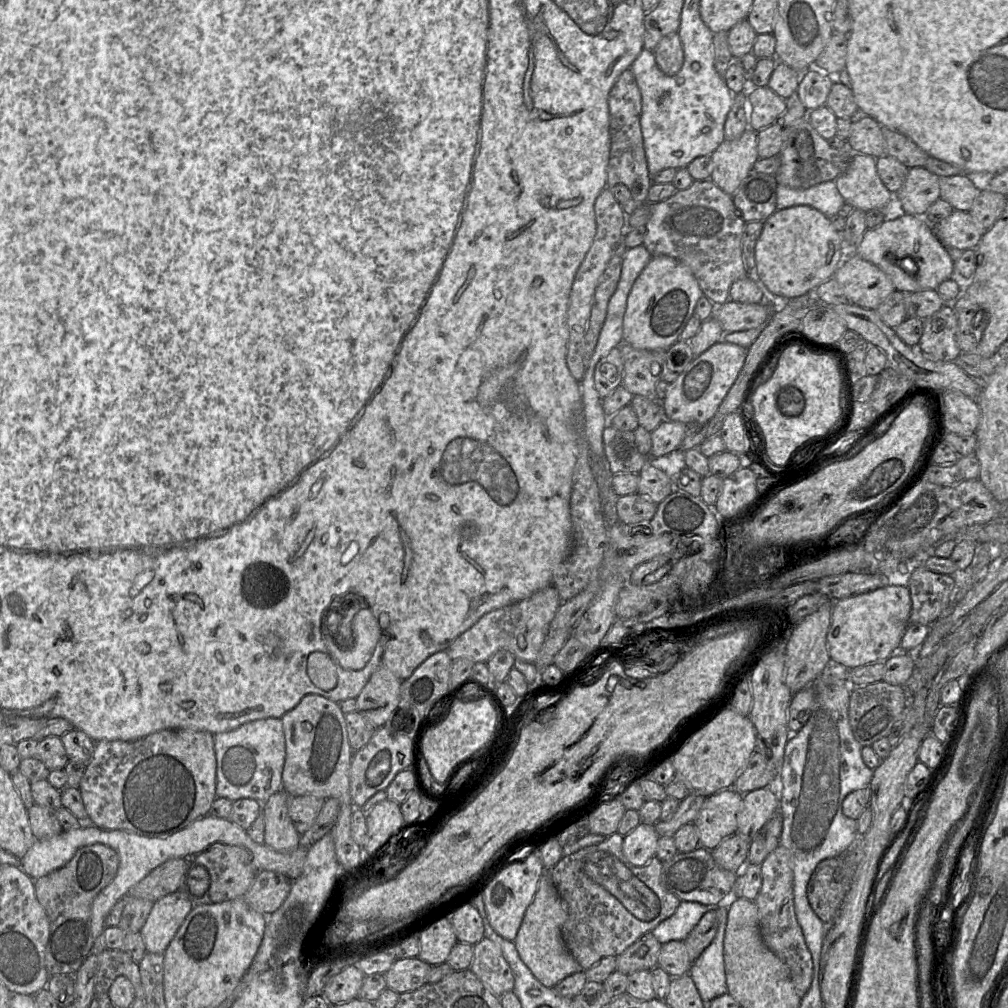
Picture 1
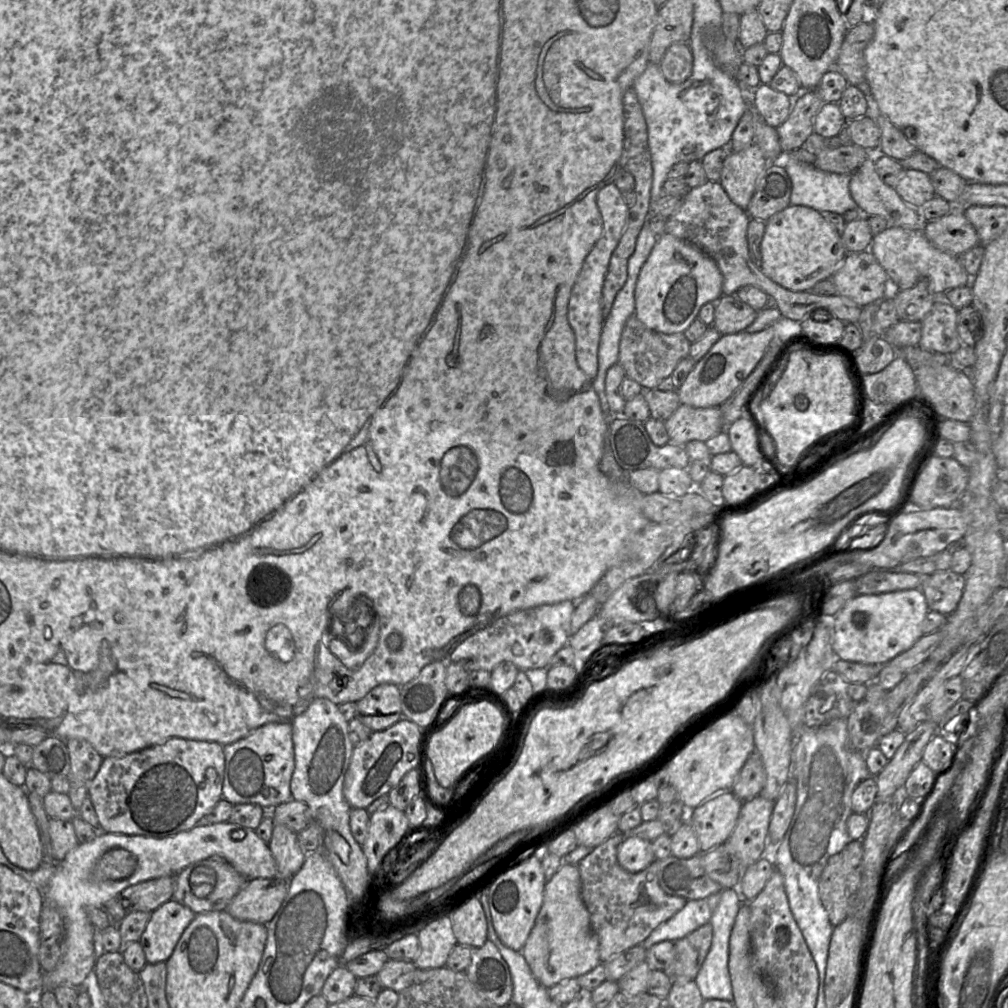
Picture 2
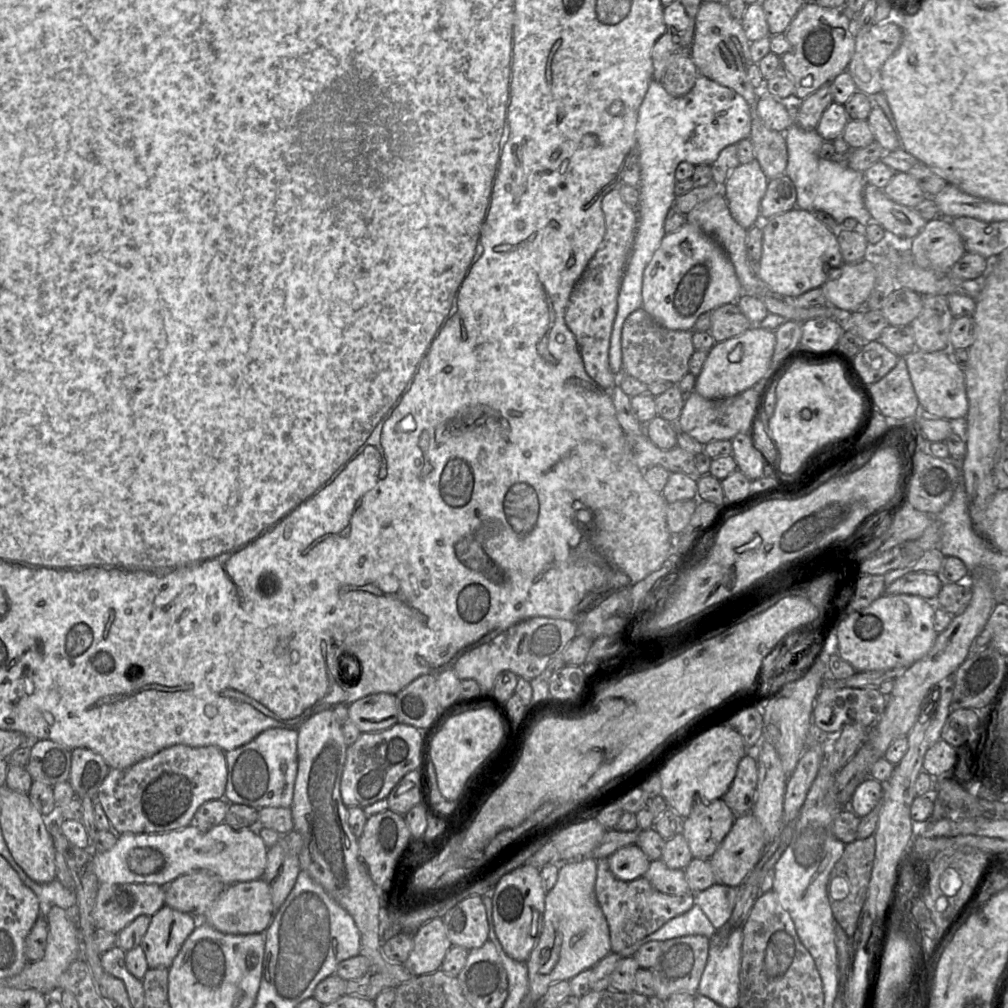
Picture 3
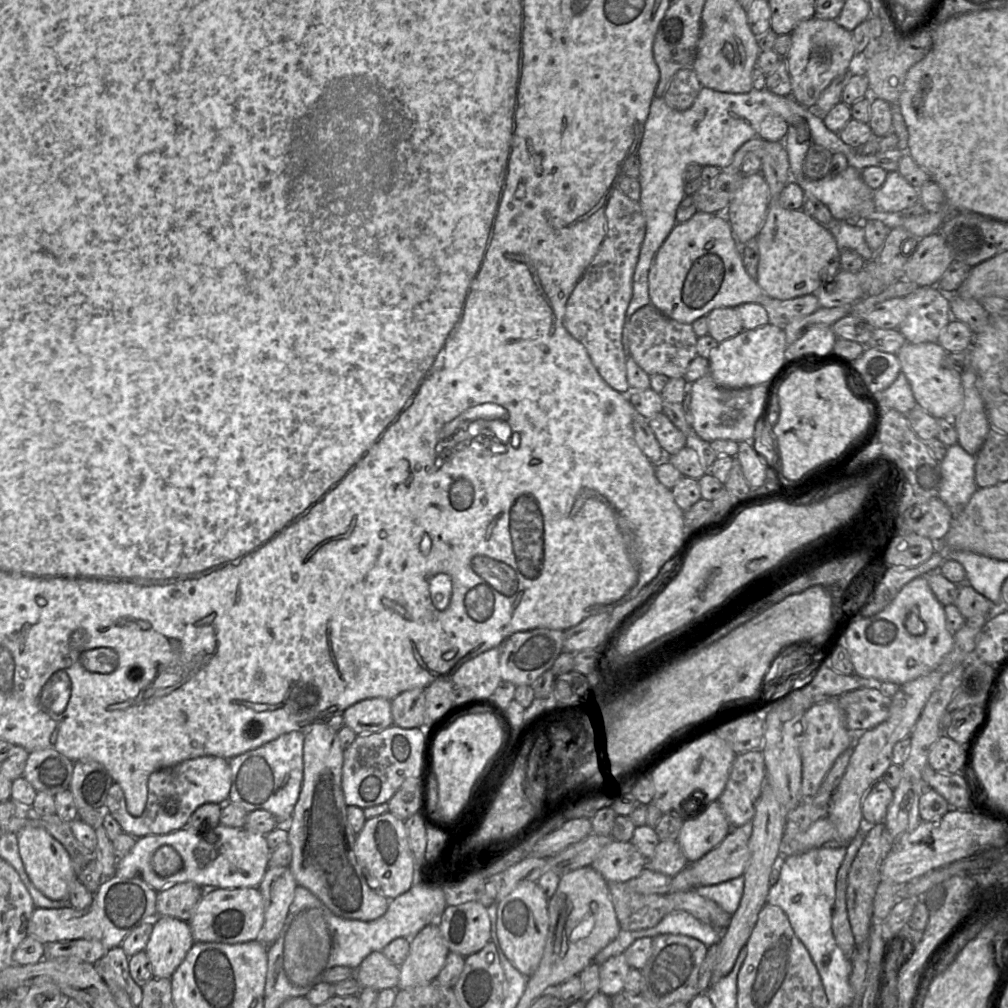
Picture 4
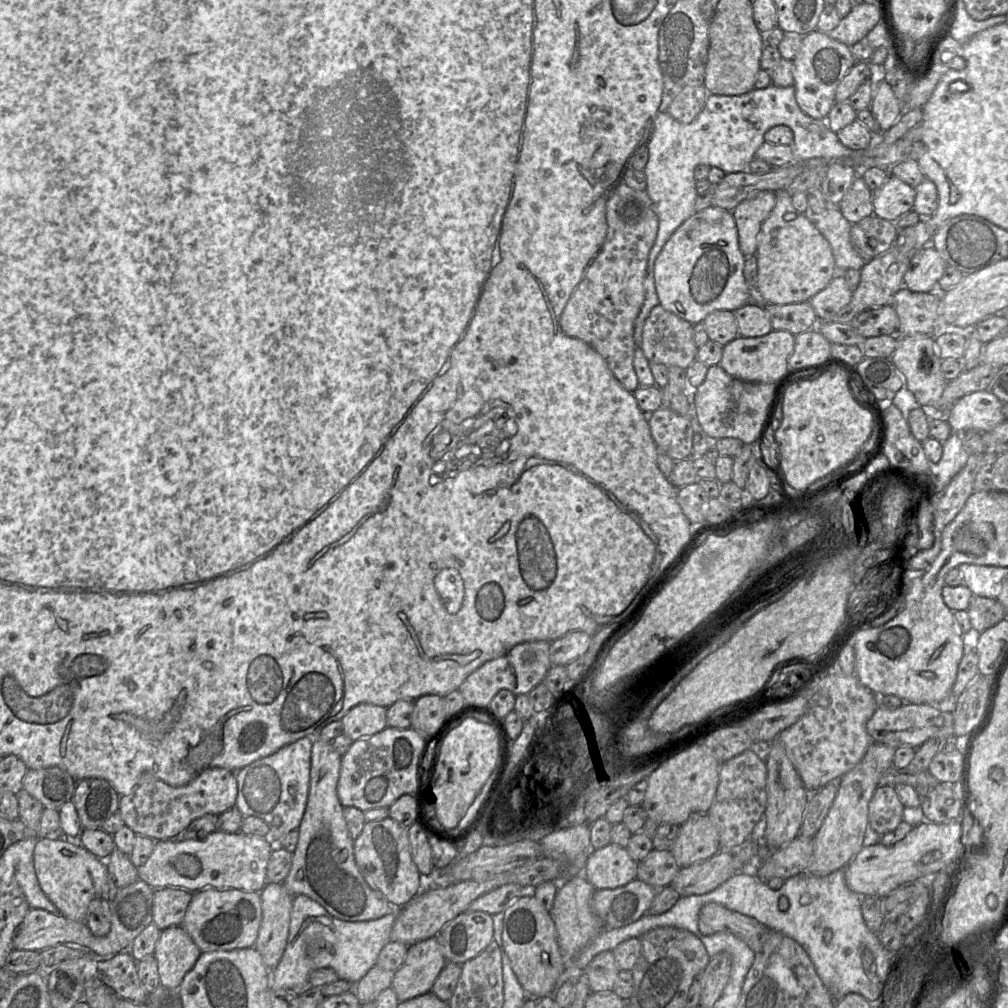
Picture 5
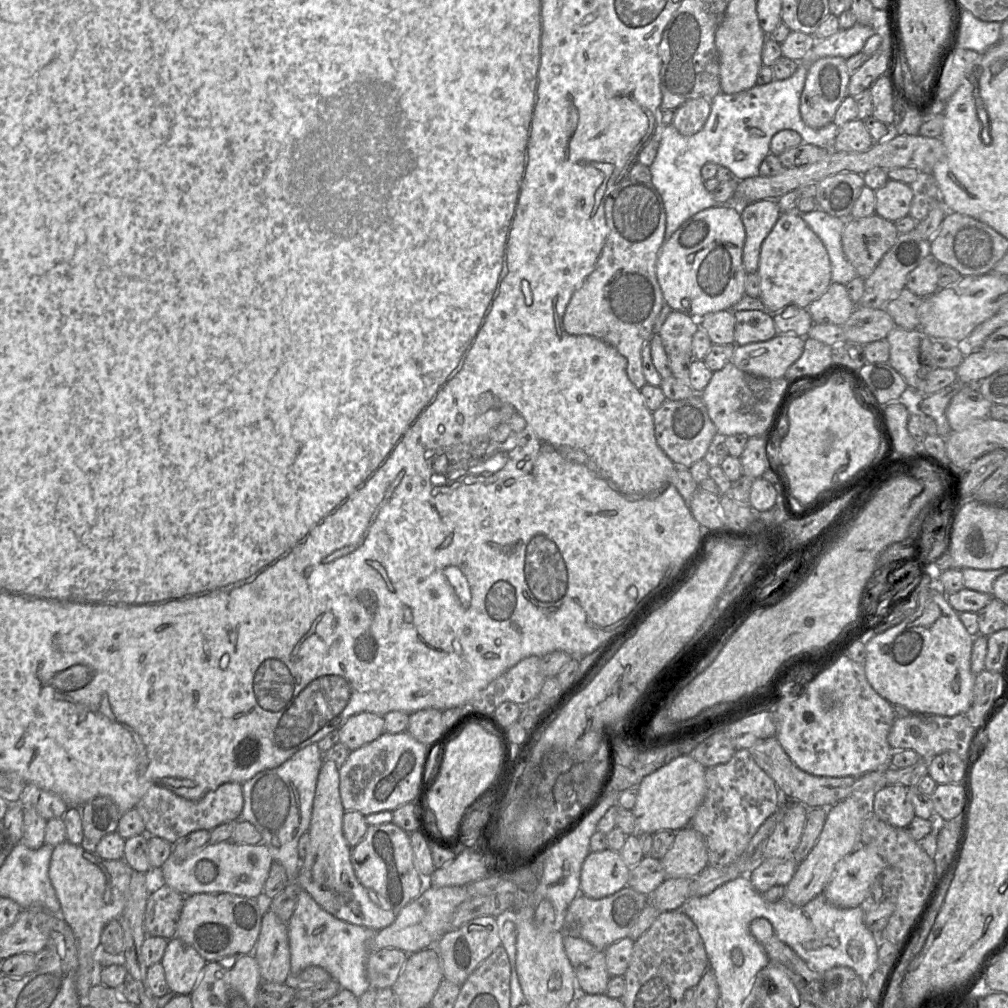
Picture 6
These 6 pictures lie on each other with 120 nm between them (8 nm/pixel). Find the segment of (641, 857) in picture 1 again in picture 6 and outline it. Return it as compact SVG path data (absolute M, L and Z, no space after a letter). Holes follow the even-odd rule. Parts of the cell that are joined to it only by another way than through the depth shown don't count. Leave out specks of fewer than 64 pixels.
M609 848L599 852L591 851L582 867L580 893L592 899L613 895L628 885L630 870L631 867L625 863L620 852Z

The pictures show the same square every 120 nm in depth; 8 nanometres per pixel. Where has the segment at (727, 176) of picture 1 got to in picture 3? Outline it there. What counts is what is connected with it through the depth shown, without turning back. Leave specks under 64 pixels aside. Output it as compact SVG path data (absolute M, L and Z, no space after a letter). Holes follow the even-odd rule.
M754 158L749 163L740 163L723 184L731 216L746 230L761 223L760 202L765 195L768 181Z

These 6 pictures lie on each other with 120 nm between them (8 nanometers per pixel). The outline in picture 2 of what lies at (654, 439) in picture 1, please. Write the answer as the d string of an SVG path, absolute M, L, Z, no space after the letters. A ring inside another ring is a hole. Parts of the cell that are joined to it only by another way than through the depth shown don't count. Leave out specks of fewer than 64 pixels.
M680 404L664 421L670 443L684 445L689 441L705 442L723 430L719 407L695 408Z

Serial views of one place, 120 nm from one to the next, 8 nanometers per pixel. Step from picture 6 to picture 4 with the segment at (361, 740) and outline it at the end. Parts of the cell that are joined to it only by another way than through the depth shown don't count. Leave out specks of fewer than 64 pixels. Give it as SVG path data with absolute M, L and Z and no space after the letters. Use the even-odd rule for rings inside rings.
M371 698L359 701L342 713L345 726L356 735L376 733L393 725L391 701Z

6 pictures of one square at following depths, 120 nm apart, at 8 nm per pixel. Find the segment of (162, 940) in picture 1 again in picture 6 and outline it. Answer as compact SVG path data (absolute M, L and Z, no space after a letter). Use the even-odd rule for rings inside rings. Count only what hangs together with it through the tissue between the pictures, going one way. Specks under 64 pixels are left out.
M174 936L168 940L160 963L170 992L190 995L207 962L196 949Z

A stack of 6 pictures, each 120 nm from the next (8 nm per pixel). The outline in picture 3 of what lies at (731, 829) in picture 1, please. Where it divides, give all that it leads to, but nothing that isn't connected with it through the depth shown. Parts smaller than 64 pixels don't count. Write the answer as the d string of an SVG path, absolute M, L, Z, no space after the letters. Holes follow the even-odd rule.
M722 798L696 803L684 820L682 832L693 858L709 859L734 821L734 813Z

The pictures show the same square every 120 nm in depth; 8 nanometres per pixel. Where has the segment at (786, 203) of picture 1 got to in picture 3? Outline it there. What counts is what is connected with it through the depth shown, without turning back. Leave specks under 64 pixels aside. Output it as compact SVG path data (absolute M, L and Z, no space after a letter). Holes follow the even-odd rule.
M791 124L785 132L788 161L785 173L793 181L796 191L796 207L810 212L825 211L841 225L847 218L854 218L861 227L865 227L873 219L863 201L863 189L866 185L863 173L846 165L845 156L837 156L826 160L818 156L824 139L816 129L806 130Z

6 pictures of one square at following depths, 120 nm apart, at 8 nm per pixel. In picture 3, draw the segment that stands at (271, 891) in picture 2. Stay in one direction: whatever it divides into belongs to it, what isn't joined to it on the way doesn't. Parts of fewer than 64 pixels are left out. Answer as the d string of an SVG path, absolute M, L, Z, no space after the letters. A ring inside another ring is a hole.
M261 878L227 886L208 909L202 920L226 934L264 934L274 914L275 908L272 903L269 885Z

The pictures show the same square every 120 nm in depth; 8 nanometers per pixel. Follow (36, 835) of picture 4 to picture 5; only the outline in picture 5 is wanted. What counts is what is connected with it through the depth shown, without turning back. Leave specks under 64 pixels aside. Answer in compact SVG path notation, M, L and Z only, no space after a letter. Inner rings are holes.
M63 836L38 838L33 852L33 862L42 891L64 917L85 923L90 902L97 897L108 900L106 862L88 852L78 839L67 839Z

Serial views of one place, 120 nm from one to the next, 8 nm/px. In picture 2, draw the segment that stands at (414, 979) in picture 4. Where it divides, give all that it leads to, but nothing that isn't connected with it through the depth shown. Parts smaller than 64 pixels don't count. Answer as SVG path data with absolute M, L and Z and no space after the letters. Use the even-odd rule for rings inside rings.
M441 916L421 925L418 927L417 936L419 953L413 961L415 967L418 969L445 967L449 954L457 945L451 918Z

